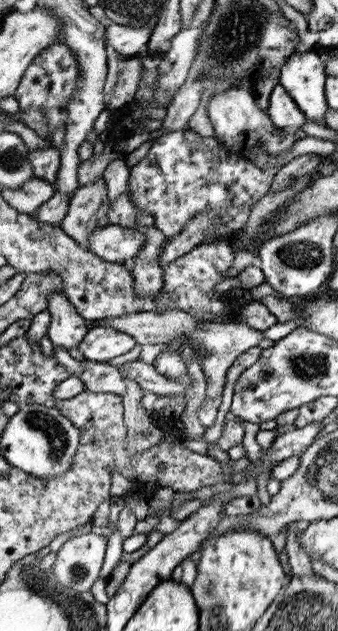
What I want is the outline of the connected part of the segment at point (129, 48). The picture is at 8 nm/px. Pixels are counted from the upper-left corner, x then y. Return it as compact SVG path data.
M112 23L106 27L106 35L104 35L106 47L112 45L116 52L124 58L133 57L140 51L142 45L148 43L152 29L154 29L154 25L128 27Z

